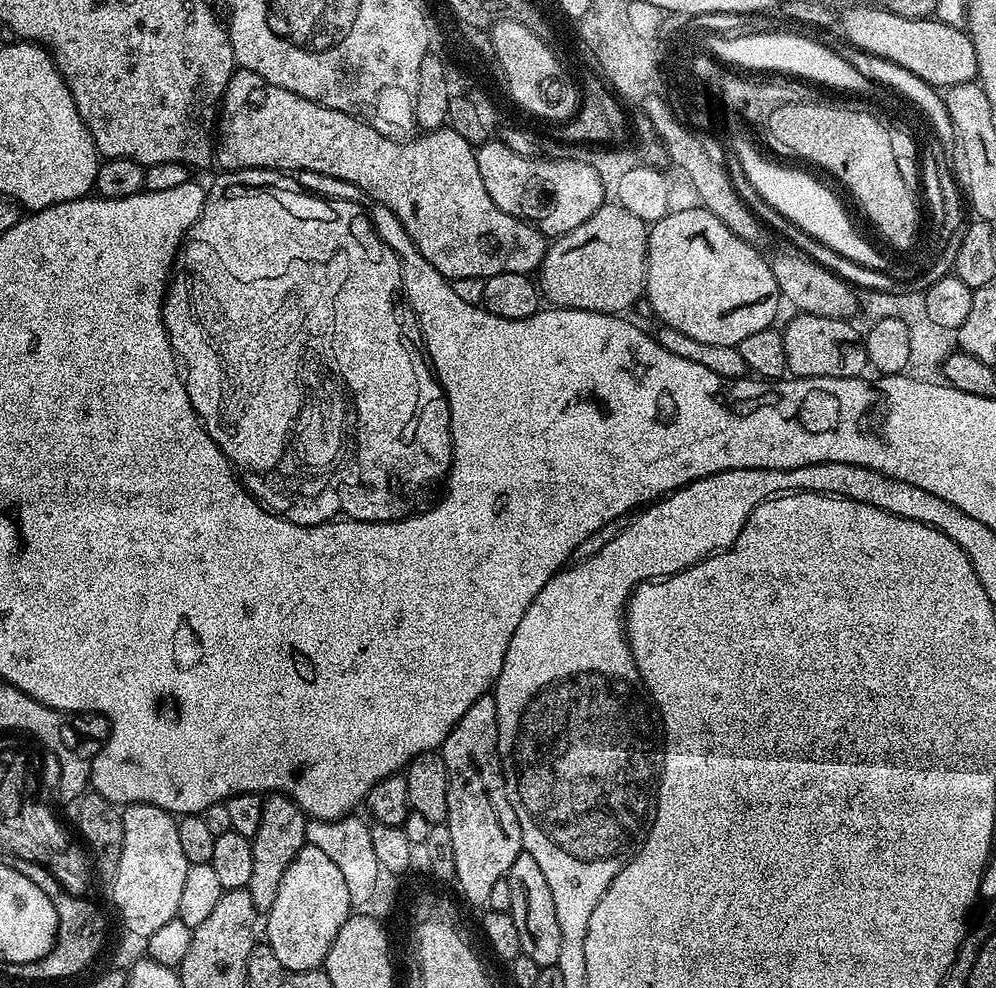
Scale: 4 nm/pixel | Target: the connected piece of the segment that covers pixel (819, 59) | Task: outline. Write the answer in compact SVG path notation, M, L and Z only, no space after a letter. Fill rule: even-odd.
M772 33L740 35L724 41L728 42L721 44L721 50L728 56L734 56L740 65L756 68L752 70L798 76L807 83L820 84L825 89L830 86L840 87L844 84L844 88L851 89L854 94L863 90L864 86L866 86L862 82L863 74L860 74L850 62L846 62L841 56L837 56L832 49L813 44L806 39L797 39L783 36L781 33Z

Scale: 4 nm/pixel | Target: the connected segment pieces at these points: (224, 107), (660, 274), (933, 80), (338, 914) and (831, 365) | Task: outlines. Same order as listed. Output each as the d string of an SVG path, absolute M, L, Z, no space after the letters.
M245 68L233 71L224 99L220 101L214 160L217 165L221 164L221 169L230 172L240 172L244 168L270 168L285 174L313 172L358 186L358 190L396 215L414 246L418 246L422 258L426 258L426 262L430 262L430 266L447 280L484 280L494 274L532 274L539 269L548 249L549 241L544 233L494 206L494 198L486 194L486 182L482 182L482 174L478 174L476 148L466 142L466 138L454 134L452 128L434 128L411 138L391 140L359 116L330 110L290 90L282 90Z
M703 206L695 207L669 211L651 225L648 273L644 283L646 304L648 300L663 327L682 330L682 334L703 344L734 348L740 345L742 338L750 338L750 334L758 334L758 330L766 330L777 323L776 316L778 320L782 308L780 287L761 249L747 244Z
M876 6L876 8L852 8L845 16L843 14L842 26L843 22L843 39L849 40L854 46L858 46L878 58L886 58L890 62L902 66L902 70L910 70L910 74L922 78L922 82L926 82L934 89L943 90L955 84L977 79L980 71L978 54L974 54L972 38L963 27L955 28L935 18L922 16L906 18L902 14L894 14L890 10L886 10L882 6Z
M305 843L286 867L282 882L278 882L278 894L266 913L268 921L265 924L263 921L262 928L268 931L266 942L285 970L315 972L323 969L326 954L330 954L330 946L334 938L338 938L338 930L342 930L353 912L354 905L337 863L318 846Z
M801 312L783 325L784 345L788 372L793 377L806 378L842 378L850 380L865 375L864 368L869 367L864 336L848 320L822 318L809 312Z

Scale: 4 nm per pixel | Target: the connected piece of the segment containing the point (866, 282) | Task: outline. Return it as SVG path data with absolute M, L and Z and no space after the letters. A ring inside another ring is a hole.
M725 155L724 164L728 170L730 182L733 184L734 190L740 195L742 202L749 208L749 210L761 221L764 227L771 230L775 235L780 235L782 239L789 240L791 247L795 249L797 253L803 254L808 257L809 260L813 260L816 264L821 264L824 268L829 268L835 276L840 276L842 279L848 281L849 284L855 286L860 290L880 291L886 294L894 294L898 290L896 286L890 280L885 280L883 276L873 275L872 272L867 270L866 266L855 264L850 258L843 257L840 253L835 253L830 246L823 244L822 242L811 237L810 234L804 233L802 229L794 224L788 217L784 217L778 209L774 206L770 206L770 203L766 202L766 199L762 198L762 194L754 190L753 183L746 178L746 173L742 170L741 163L738 159L732 155Z

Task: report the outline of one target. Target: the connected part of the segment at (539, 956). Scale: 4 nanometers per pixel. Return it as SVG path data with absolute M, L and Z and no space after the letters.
M522 851L514 859L507 877L510 882L510 906L518 939L522 941L522 955L534 958L539 968L555 968L562 947L562 930L558 930L558 913L554 910L554 897L538 862Z

